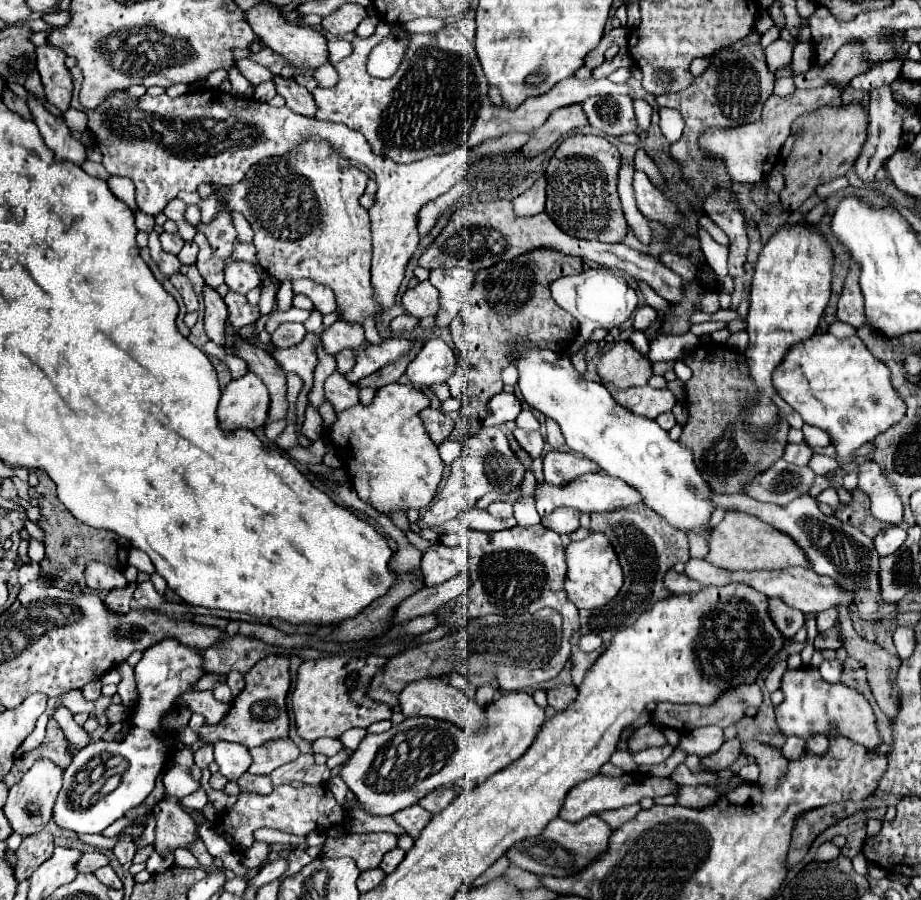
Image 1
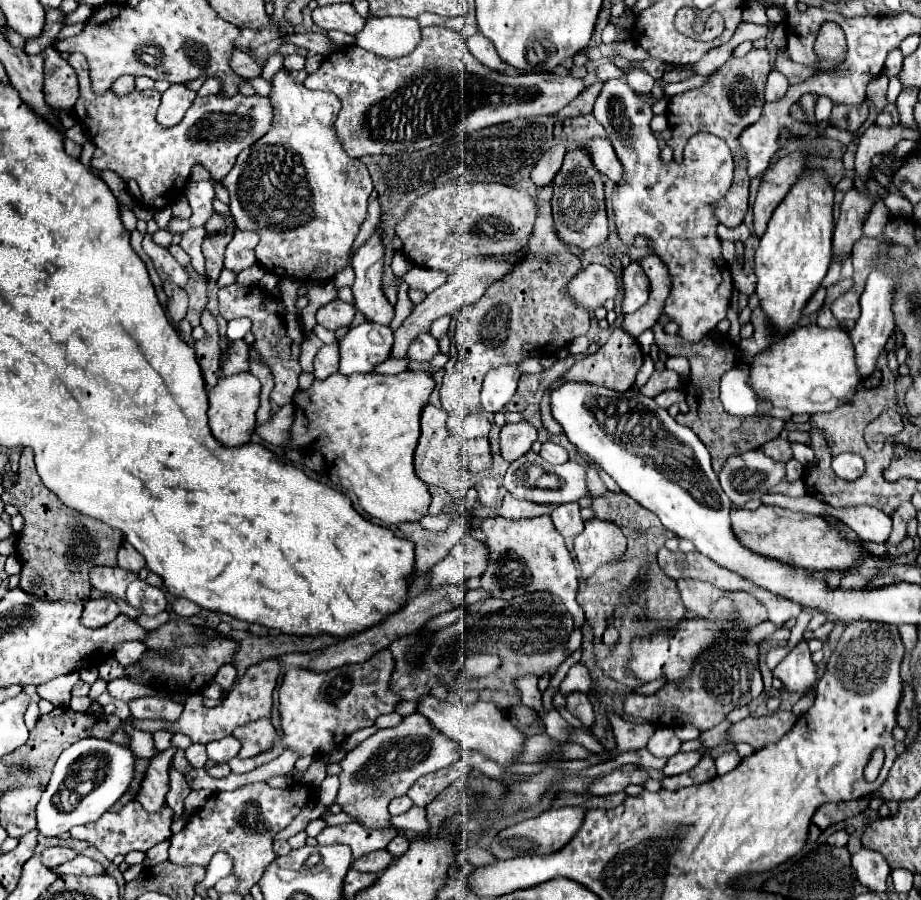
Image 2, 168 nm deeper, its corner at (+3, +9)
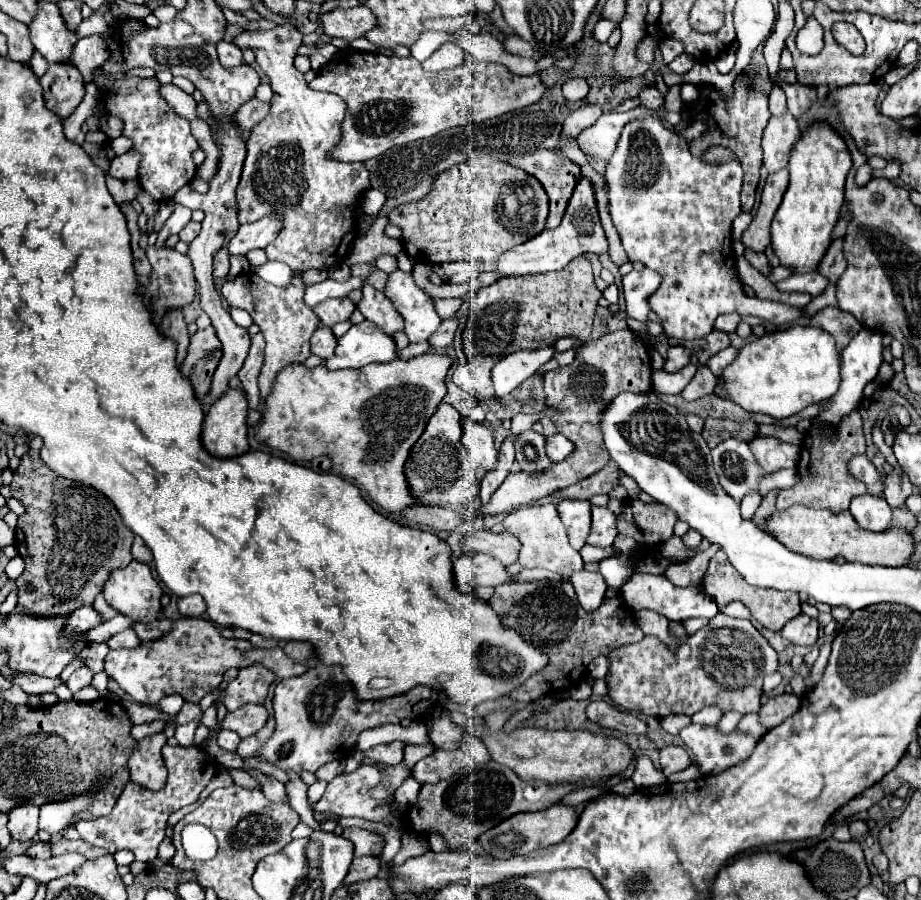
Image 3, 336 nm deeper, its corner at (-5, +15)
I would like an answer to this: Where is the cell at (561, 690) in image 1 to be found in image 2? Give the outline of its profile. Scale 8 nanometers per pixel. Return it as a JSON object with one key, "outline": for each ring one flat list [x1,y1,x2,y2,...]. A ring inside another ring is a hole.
{"outline":[[581,692,567,694,567,710,573,716,577,716,585,728,595,726,595,710,593,710,593,704,589,702,587,694,581,694]]}

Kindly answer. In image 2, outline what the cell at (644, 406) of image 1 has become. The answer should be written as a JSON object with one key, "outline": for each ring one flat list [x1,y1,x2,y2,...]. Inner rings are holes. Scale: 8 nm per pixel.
{"outline":[[665,368,665,370,655,370,651,374,651,378,647,380,647,384,641,388,641,394,653,398,657,396,661,390,669,390,669,388,677,388,681,384,681,378,677,372]]}

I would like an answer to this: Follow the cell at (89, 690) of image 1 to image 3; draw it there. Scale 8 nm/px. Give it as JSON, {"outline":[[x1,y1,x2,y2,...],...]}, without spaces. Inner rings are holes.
{"outline":[[83,666,83,668,79,668,79,670,75,670,69,678,67,678,67,688,71,690,71,692,79,692,81,688,85,688,85,686,89,686,91,684,91,680,93,680,93,670,91,668,87,668,87,666]]}

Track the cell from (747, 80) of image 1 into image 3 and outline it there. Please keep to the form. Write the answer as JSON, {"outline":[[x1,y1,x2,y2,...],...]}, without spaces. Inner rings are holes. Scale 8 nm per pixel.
{"outline":[[749,66,749,70,745,70,745,74,741,74,735,80,733,96,723,94,715,86,699,84,699,98,687,106,689,116,693,120,707,124,707,130,699,138,689,142,689,150,693,156,699,156,709,146,725,146,725,148,731,148,739,156,739,160,743,164,743,172,745,172,743,192,741,192,741,210,743,212,751,212,753,202,755,202,755,188,759,182,759,168,761,168,761,158,763,158,761,132,767,126,767,120,771,118,771,112,767,106,767,96,763,92,755,92,749,88,749,82,755,76,757,76,755,66]]}

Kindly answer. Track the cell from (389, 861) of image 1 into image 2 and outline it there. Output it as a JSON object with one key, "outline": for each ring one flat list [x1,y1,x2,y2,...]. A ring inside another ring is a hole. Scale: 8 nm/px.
{"outline":[[379,850,379,852,371,852,359,860,353,860,351,868,357,872,383,872,389,864,391,864,393,856,387,850]]}

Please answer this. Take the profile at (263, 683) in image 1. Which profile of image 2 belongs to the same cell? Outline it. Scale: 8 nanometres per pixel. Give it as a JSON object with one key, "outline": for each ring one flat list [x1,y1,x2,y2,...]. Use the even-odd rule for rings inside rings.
{"outline":[[267,658,261,660,259,664,249,666,249,670,239,678,237,686,231,688,231,692,225,696,225,700,221,700,219,706,215,708,205,708,201,694,195,694,193,698,185,700,183,706,183,714,179,716,179,720,175,722,161,722,161,720,137,720,133,716,127,718,127,722,143,732,157,732,157,730,169,730,171,734,187,734,193,742,213,742,219,740,223,736,229,736,231,730,235,730,237,726,245,724,245,722,253,722,257,718,271,718,271,702,273,702,273,688,277,684,277,676,281,672,281,664,275,658]]}

